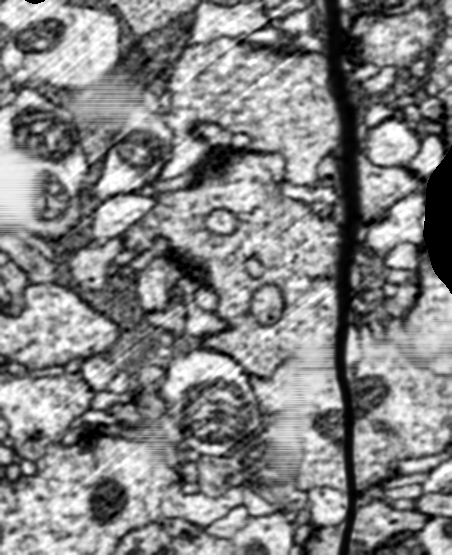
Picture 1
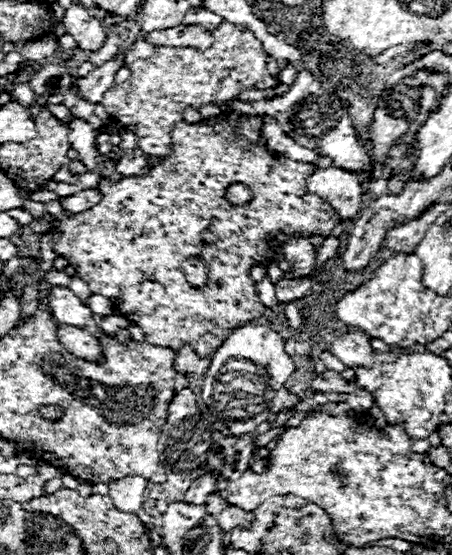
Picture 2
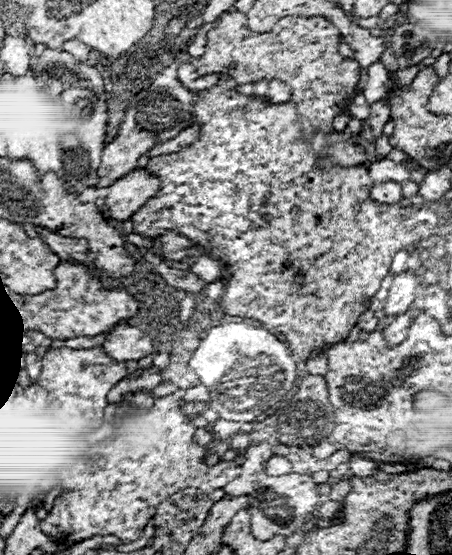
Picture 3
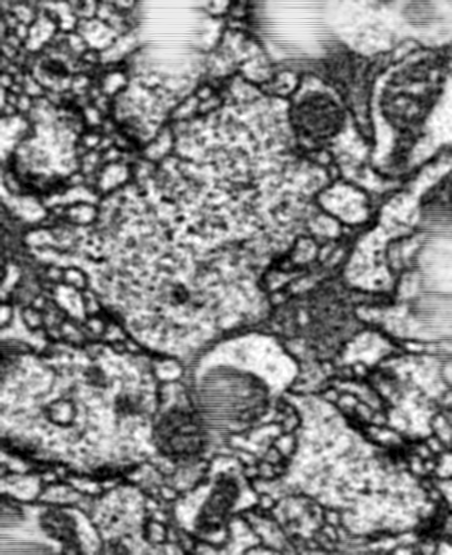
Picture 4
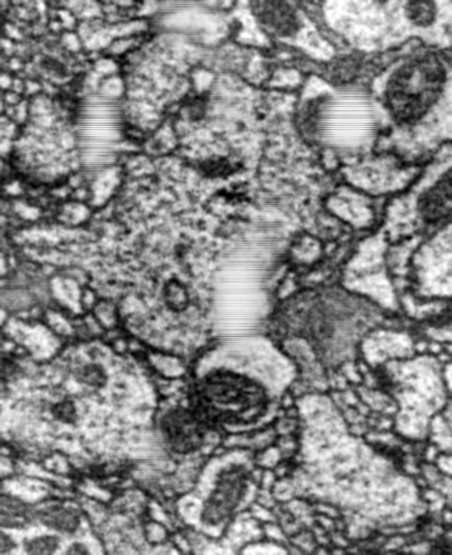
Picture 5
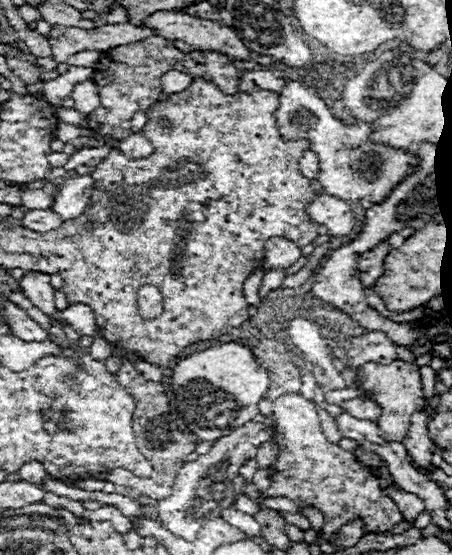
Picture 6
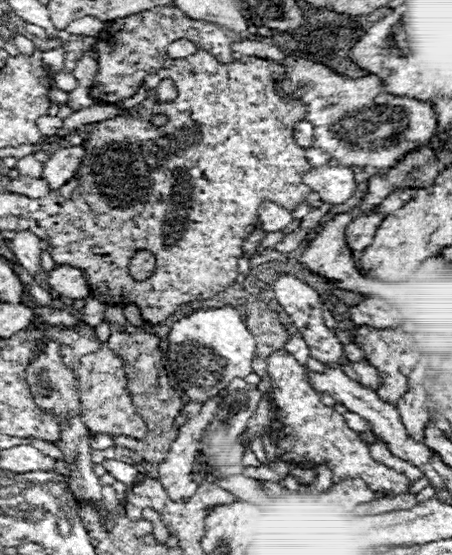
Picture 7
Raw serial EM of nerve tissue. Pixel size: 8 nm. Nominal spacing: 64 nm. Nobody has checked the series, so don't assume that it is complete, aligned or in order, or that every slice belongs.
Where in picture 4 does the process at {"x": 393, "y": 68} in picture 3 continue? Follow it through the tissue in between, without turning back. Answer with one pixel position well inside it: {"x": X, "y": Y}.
{"x": 81, "y": 86}

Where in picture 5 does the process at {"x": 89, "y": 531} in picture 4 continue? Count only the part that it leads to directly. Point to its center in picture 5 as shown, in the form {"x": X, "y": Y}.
{"x": 56, "y": 538}

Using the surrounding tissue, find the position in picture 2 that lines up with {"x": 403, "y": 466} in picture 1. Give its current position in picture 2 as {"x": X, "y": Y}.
{"x": 30, "y": 446}

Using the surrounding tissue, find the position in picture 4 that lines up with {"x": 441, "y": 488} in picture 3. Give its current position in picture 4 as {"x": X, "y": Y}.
{"x": 58, "y": 505}

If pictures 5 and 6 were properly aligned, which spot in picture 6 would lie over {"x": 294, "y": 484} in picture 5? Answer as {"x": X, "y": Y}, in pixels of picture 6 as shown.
{"x": 271, "y": 489}

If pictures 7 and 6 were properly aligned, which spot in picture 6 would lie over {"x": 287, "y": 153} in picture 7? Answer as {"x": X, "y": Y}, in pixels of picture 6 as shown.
{"x": 297, "y": 184}

